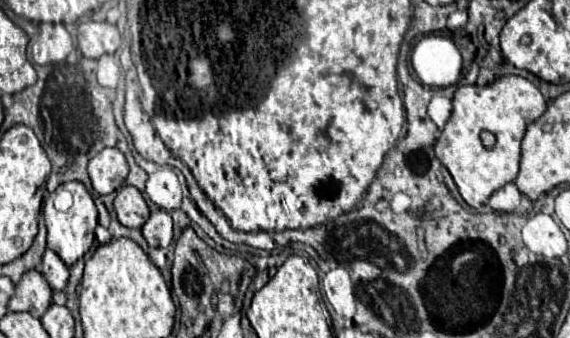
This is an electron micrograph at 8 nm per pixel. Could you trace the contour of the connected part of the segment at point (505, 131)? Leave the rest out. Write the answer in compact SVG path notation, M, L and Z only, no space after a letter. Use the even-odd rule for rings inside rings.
M506 75L496 79L492 85L486 87L478 87L478 85L462 85L452 99L452 117L446 123L446 127L442 129L442 135L436 141L436 157L440 159L440 163L450 171L452 179L458 185L458 191L462 195L462 199L478 209L482 205L486 205L488 197L498 191L500 187L504 187L506 183L512 183L518 175L518 165L520 165L520 143L522 143L522 135L528 127L528 123L536 121L544 111L546 111L546 99L542 97L542 93L538 91L538 87L534 83L530 83L524 77L518 75ZM482 131L490 131L496 137L496 143L492 149L486 149L480 141L480 133Z

